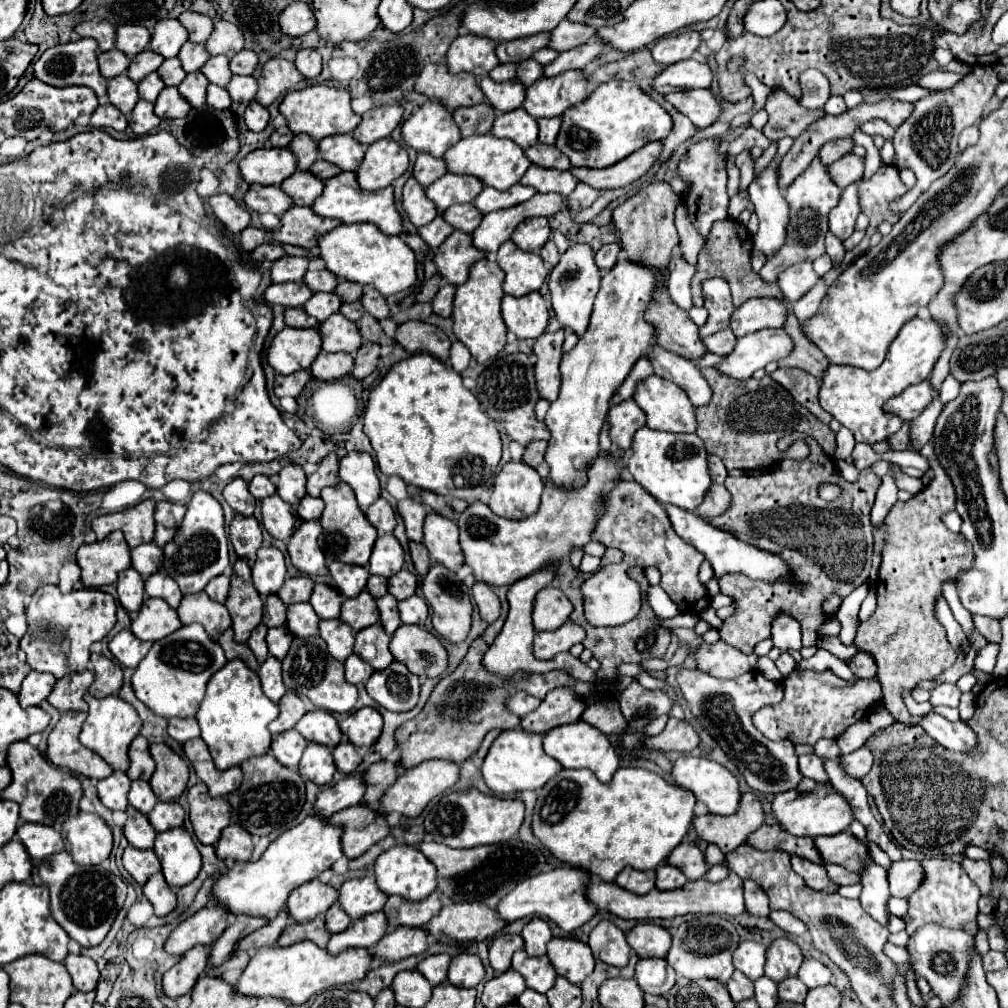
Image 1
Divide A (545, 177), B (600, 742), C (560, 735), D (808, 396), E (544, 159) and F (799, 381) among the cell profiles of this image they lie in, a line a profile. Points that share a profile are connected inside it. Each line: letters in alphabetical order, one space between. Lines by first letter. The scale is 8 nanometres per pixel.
A
B C
D F
E

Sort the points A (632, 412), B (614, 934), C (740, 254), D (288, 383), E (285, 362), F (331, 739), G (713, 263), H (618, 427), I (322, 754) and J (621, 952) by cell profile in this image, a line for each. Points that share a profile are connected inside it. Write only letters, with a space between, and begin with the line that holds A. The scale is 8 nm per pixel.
A H
B J
C G
D
E
F
I

